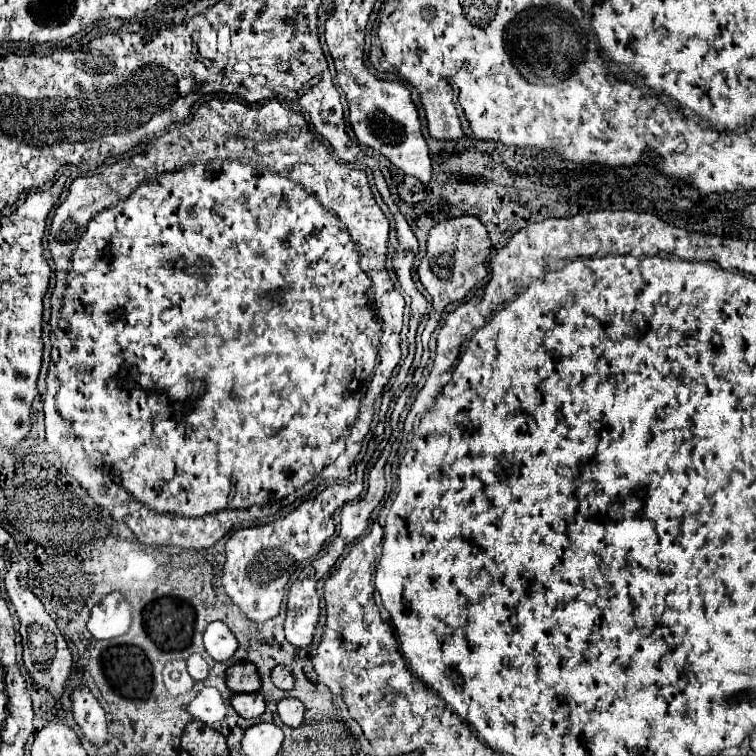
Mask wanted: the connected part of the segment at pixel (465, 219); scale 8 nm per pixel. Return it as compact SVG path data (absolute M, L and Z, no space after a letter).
M461 215L439 221L427 237L427 251L417 265L421 285L433 297L433 315L441 315L443 309L455 301L463 301L469 289L487 275L485 259L491 253L491 239L485 225L475 215Z

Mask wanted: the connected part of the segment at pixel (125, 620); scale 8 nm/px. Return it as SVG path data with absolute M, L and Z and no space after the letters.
M111 593L103 597L93 609L87 621L87 629L95 639L115 639L127 633L131 625L131 607L121 593Z

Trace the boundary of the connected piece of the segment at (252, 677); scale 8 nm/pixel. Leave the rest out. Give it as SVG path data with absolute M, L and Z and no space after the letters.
M233 663L227 669L227 687L233 693L255 693L261 687L259 673L253 663Z

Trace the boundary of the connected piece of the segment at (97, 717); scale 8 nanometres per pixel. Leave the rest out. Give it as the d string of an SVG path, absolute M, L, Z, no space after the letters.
M77 685L73 689L73 715L91 745L99 747L107 743L109 735L107 735L105 713L99 701L93 697L93 693L85 685Z

